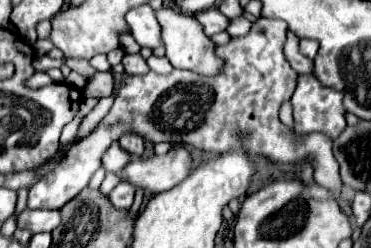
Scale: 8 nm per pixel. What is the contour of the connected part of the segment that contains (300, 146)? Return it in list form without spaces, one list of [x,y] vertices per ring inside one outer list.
[[[259,18],[257,22],[253,22],[249,34],[241,38],[231,38],[227,44],[215,48],[215,54],[223,58],[223,66],[219,74],[211,78],[189,70],[173,70],[165,76],[155,72],[147,72],[141,76],[125,74],[117,86],[115,102],[109,114],[87,138],[75,142],[67,150],[67,154],[53,172],[49,172],[29,190],[27,208],[61,210],[87,186],[97,166],[101,164],[103,152],[123,134],[135,132],[151,144],[169,142],[171,146],[187,146],[219,154],[235,144],[235,130],[251,130],[251,140],[247,140],[247,148],[251,148],[251,154],[261,154],[279,164],[293,164],[303,156],[311,158],[317,184],[335,192],[335,198],[341,202],[342,210],[355,224],[349,204],[345,204],[339,196],[341,178],[331,148],[333,140],[321,132],[297,136],[279,120],[279,108],[285,100],[291,98],[299,78],[283,54],[285,34],[287,24],[283,24],[283,20]]]

